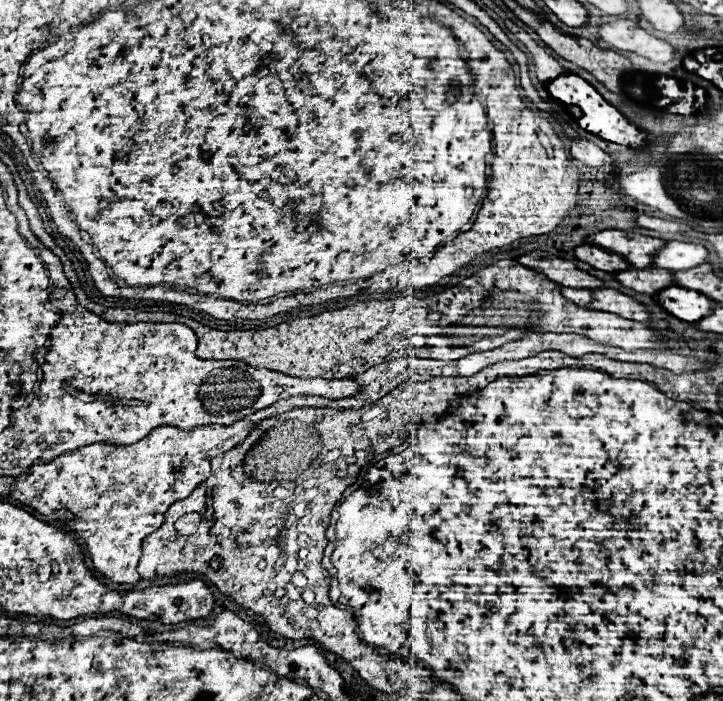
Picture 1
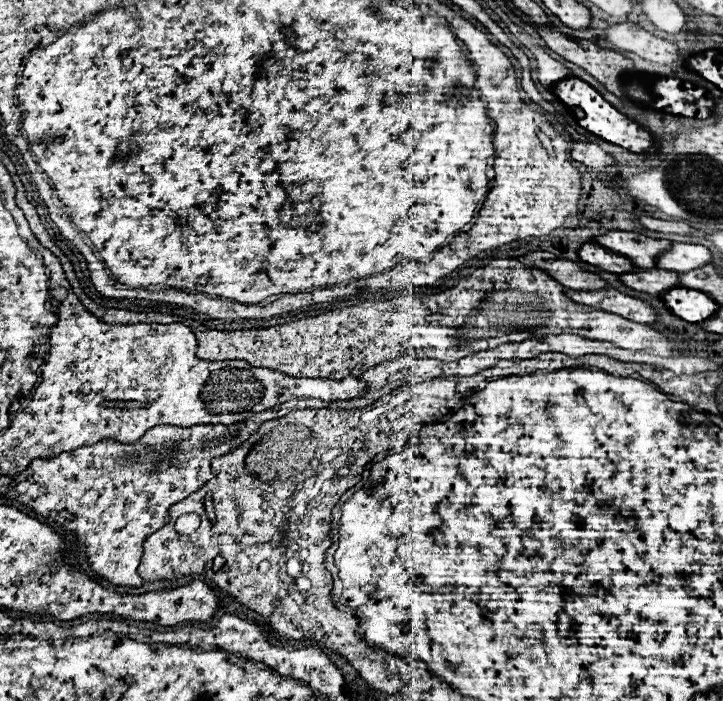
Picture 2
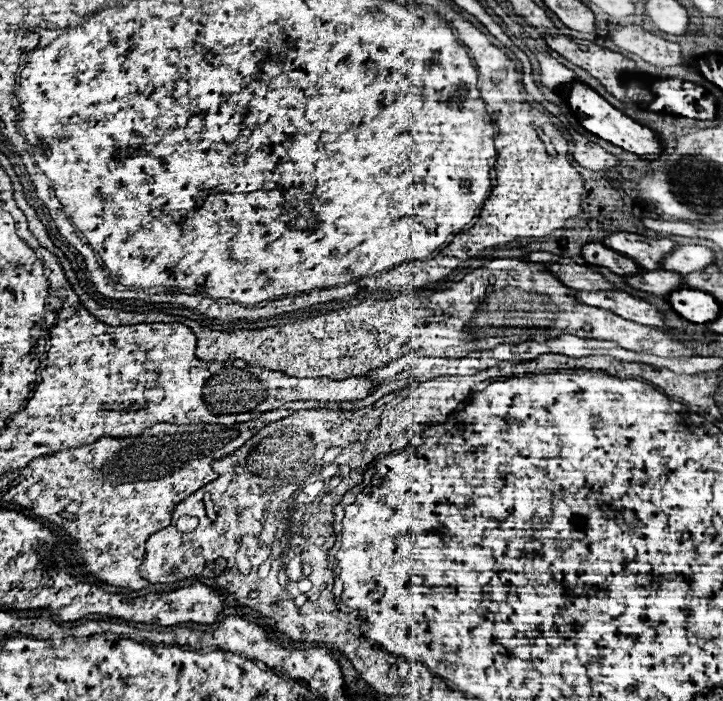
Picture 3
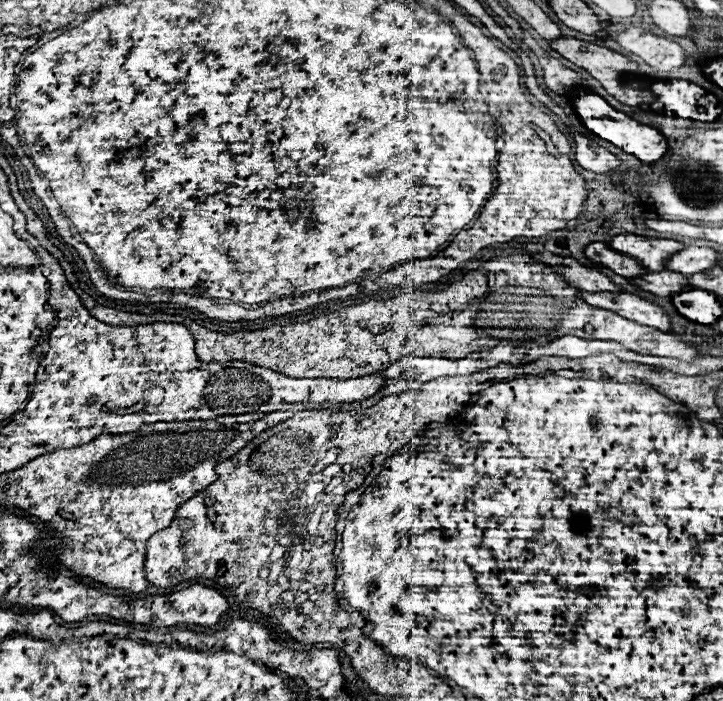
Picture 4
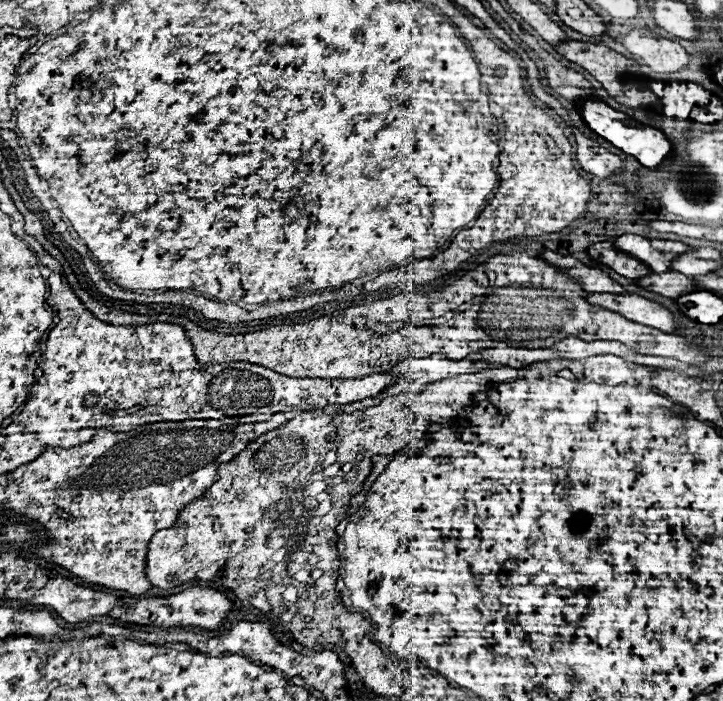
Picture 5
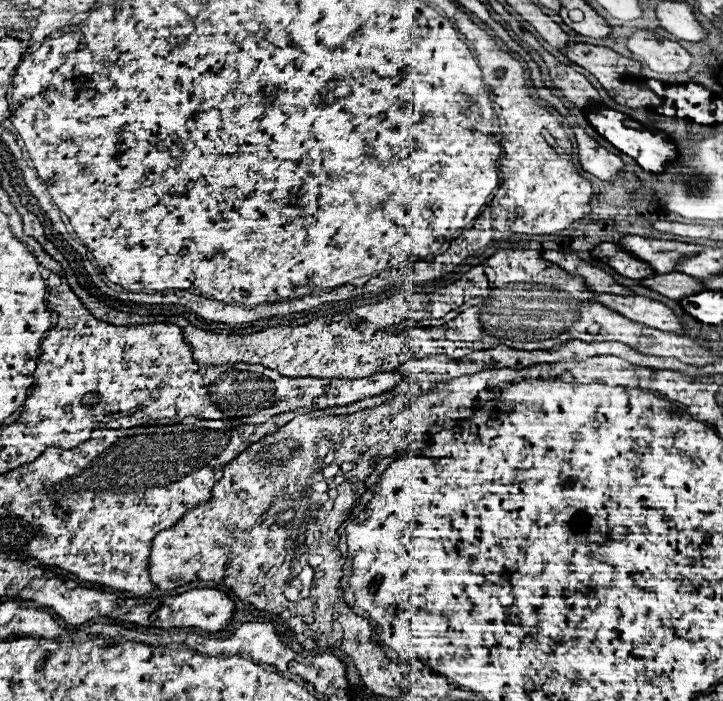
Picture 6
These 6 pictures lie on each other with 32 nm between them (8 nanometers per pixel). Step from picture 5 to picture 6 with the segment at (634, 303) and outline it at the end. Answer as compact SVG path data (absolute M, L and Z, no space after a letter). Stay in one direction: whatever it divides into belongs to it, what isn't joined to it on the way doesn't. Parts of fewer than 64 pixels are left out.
M600 294L596 300L620 312L622 316L634 322L646 324L650 328L664 330L664 332L676 332L676 334L686 332L680 318L662 302L650 300L644 296L614 296L614 294Z

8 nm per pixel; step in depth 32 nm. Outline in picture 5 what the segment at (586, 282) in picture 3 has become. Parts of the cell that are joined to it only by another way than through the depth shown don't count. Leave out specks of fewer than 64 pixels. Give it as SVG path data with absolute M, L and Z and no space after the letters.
M578 262L574 268L570 268L570 270L564 270L570 278L576 278L576 280L580 280L580 284L582 284L582 288L586 290L586 292L610 292L610 294L628 294L626 290L624 290L624 286L620 286L620 284L616 284L608 274L604 274L602 270L598 270L598 268L590 268L590 266L586 266L586 264L582 264L582 262Z

